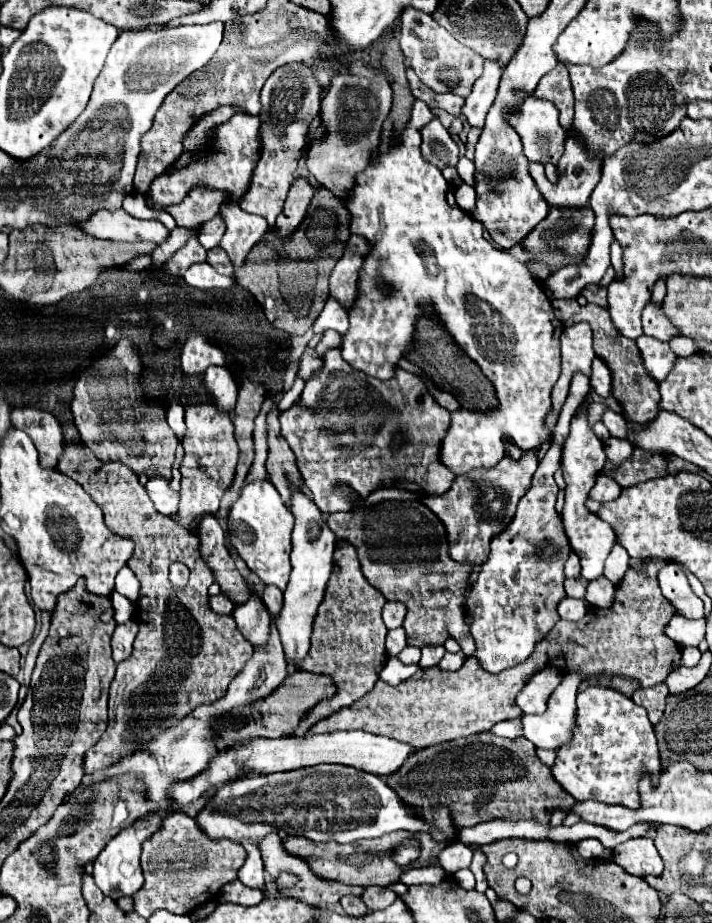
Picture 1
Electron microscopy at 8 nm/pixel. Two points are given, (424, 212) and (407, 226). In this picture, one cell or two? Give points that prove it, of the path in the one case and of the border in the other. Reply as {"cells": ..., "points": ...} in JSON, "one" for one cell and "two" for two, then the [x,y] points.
{"cells":"one","points":[[400,221],[404,227]]}

